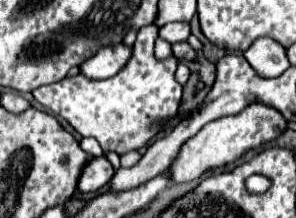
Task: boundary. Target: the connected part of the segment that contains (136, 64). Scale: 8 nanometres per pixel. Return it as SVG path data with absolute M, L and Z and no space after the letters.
M142 27L138 31L132 57L114 77L102 81L84 79L84 75L66 77L60 83L44 85L32 91L32 95L54 115L66 119L82 137L94 137L104 153L114 151L124 155L132 149L140 149L158 133L154 127L156 121L162 123L164 119L178 113L182 99L182 85L174 77L178 59L168 57L164 61L156 61L154 41L156 27Z

